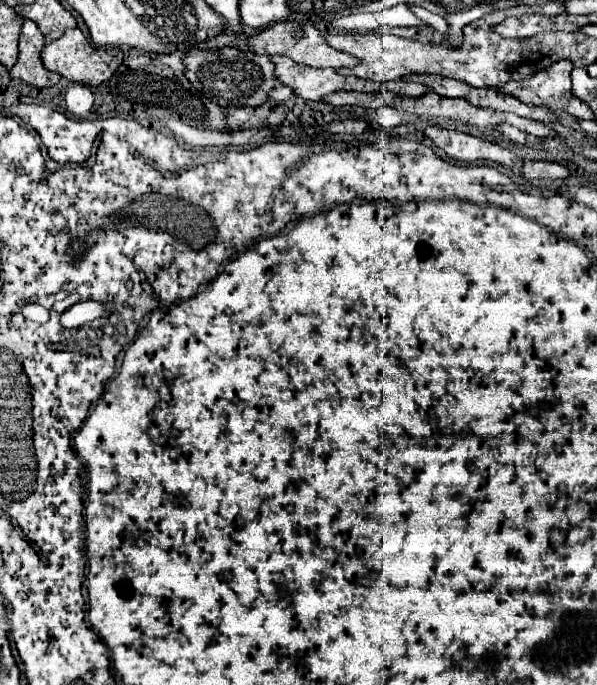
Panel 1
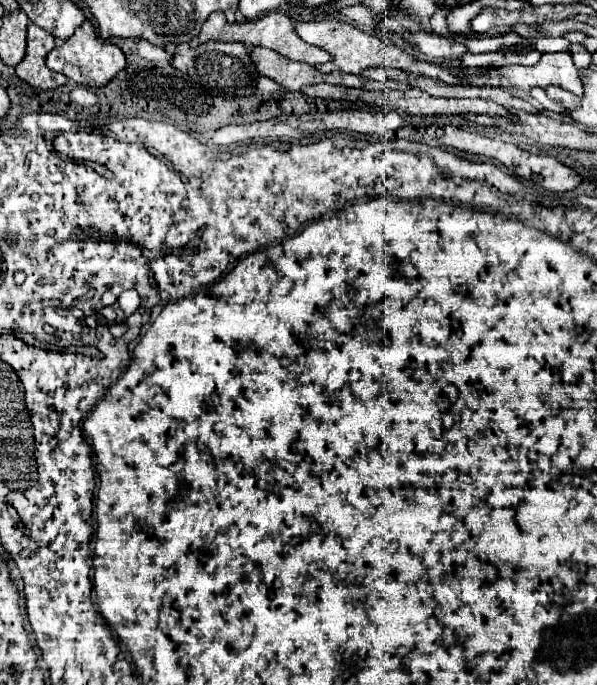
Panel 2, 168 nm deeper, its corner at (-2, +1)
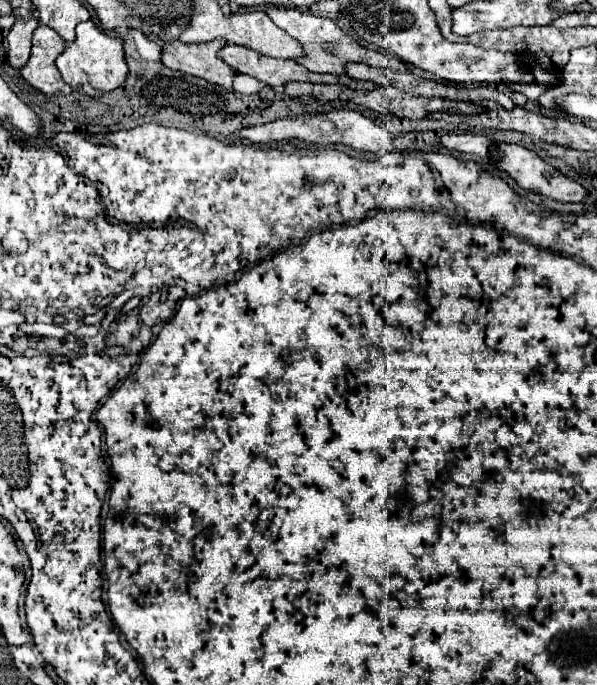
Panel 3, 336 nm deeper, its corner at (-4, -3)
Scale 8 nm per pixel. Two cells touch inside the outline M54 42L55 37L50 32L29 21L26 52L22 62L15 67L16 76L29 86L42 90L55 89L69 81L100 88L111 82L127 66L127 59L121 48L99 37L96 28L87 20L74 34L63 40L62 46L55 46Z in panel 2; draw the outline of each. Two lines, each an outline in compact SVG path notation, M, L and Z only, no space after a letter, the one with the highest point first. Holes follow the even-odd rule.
M85 20L74 34L63 42L62 46L52 48L46 57L46 65L53 72L64 74L69 81L87 87L100 88L111 82L127 66L127 59L121 48L99 37L90 21Z
M29 21L27 26L27 47L22 62L15 67L20 80L29 86L42 90L55 89L69 82L64 74L50 70L46 65L46 57L55 48L55 37L44 28Z

